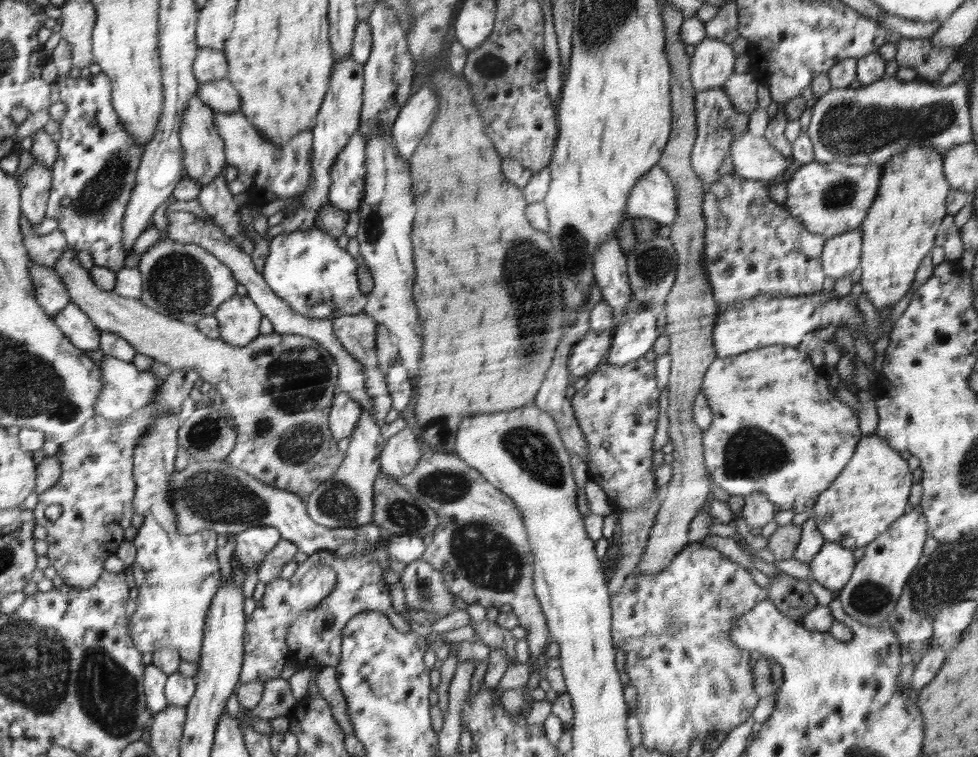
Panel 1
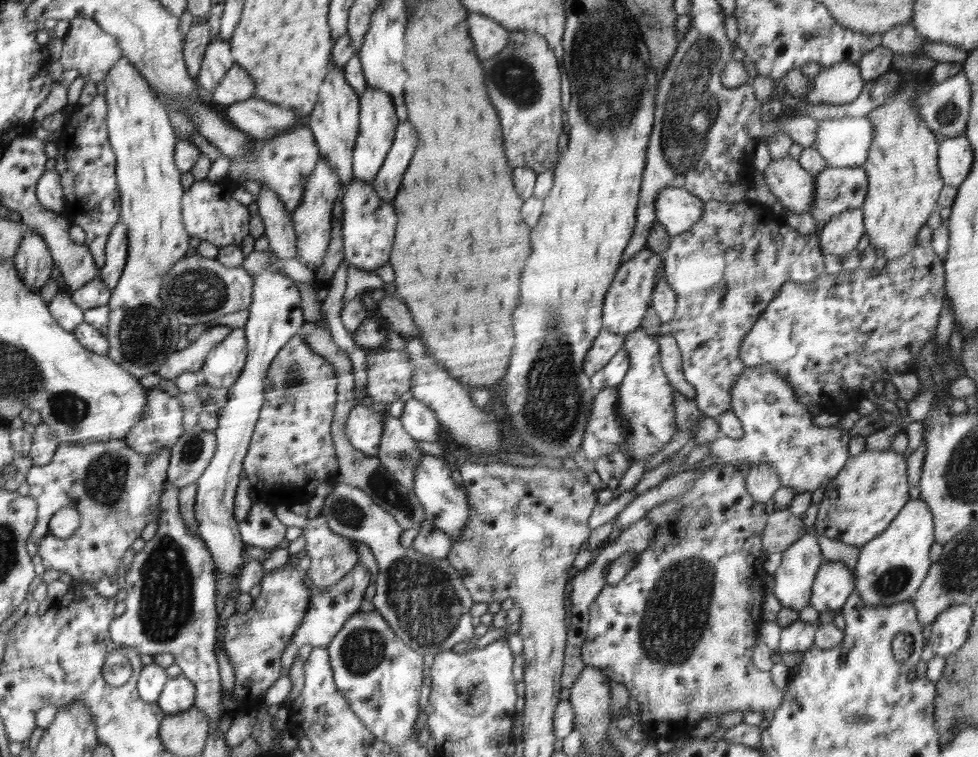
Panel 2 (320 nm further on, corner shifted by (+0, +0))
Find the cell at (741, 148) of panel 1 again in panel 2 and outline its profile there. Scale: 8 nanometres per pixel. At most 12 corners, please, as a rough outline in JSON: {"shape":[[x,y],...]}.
{"shape":[[786,155],[763,172],[785,210],[810,213],[815,178]]}

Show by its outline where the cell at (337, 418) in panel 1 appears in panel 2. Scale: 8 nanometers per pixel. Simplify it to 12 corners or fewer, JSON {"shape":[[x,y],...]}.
{"shape":[[371,406],[352,408],[345,420],[350,444],[377,456],[383,414]]}

